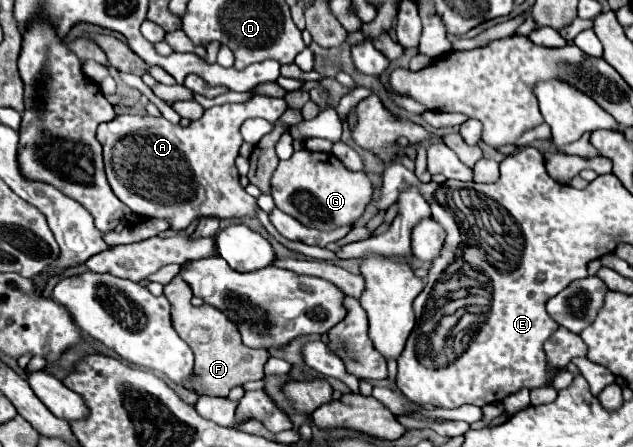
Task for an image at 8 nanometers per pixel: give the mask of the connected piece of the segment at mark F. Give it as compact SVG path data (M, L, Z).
M176 276L170 284L164 286L164 296L170 300L170 306L172 306L174 330L192 348L192 352L196 356L194 374L190 380L184 382L184 388L188 388L196 394L225 398L232 388L242 386L250 380L264 378L264 364L270 358L268 350L244 346L238 326L224 312L220 312L218 308L214 308L210 304L194 308L190 304L190 300L192 300L190 286L180 276Z

